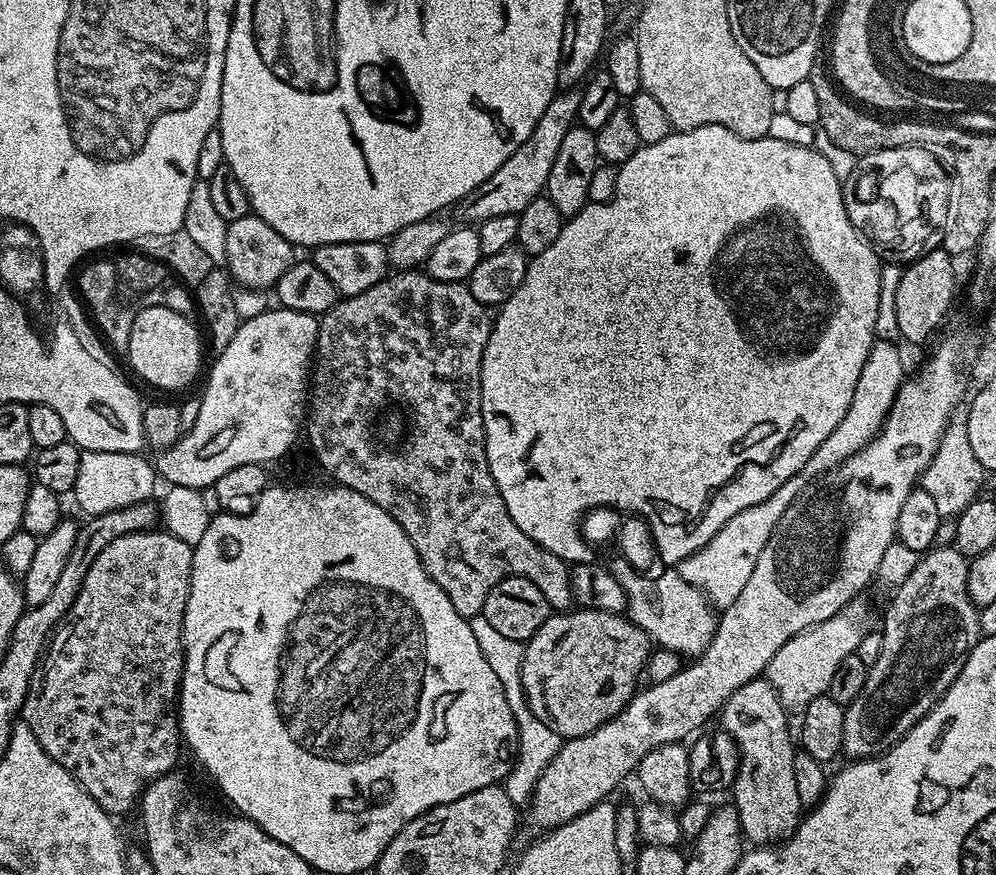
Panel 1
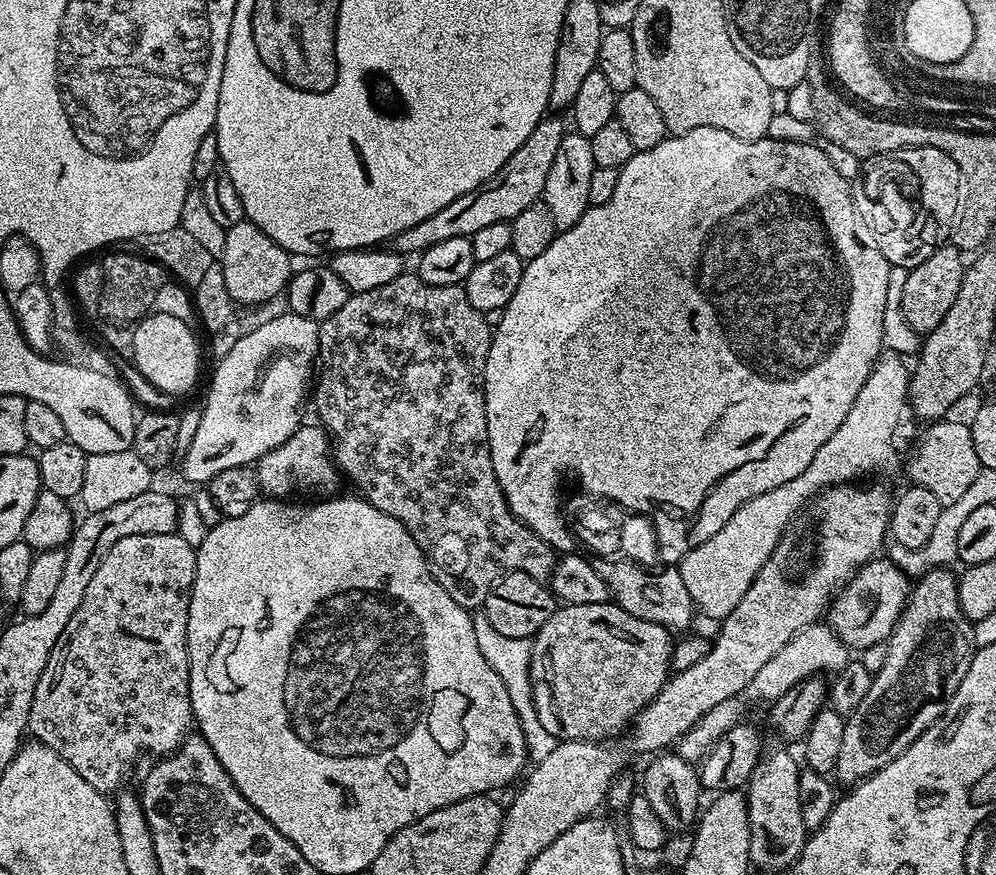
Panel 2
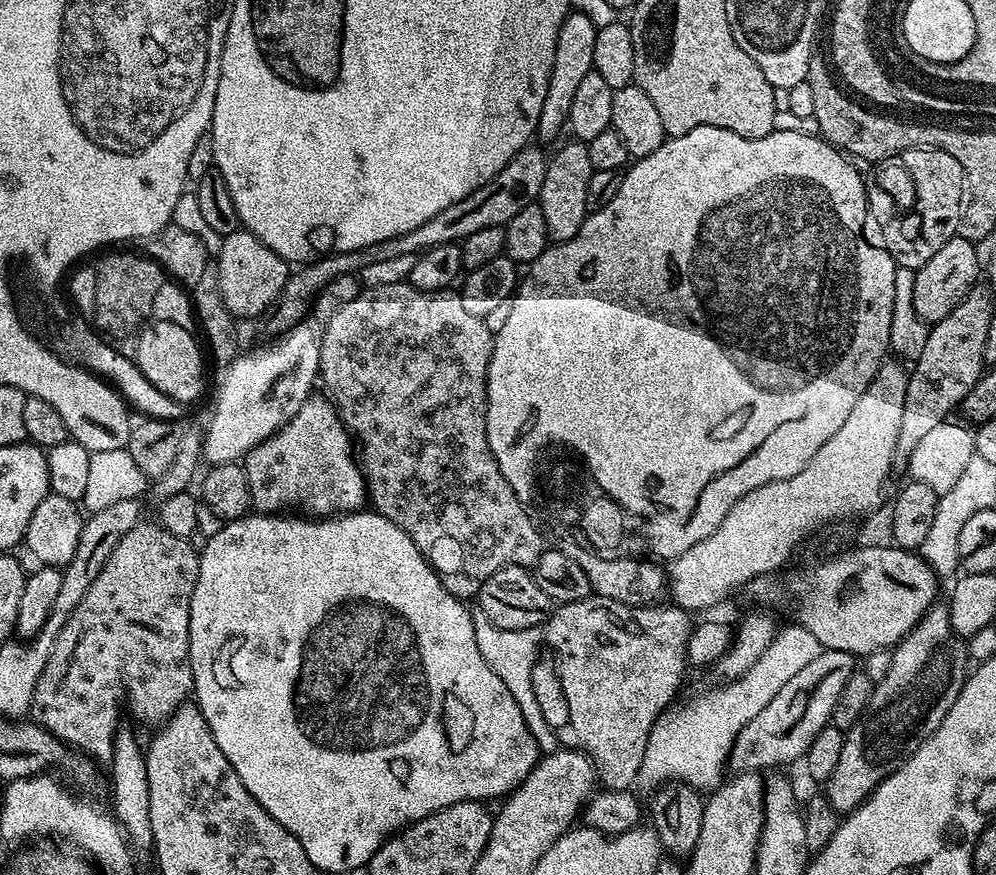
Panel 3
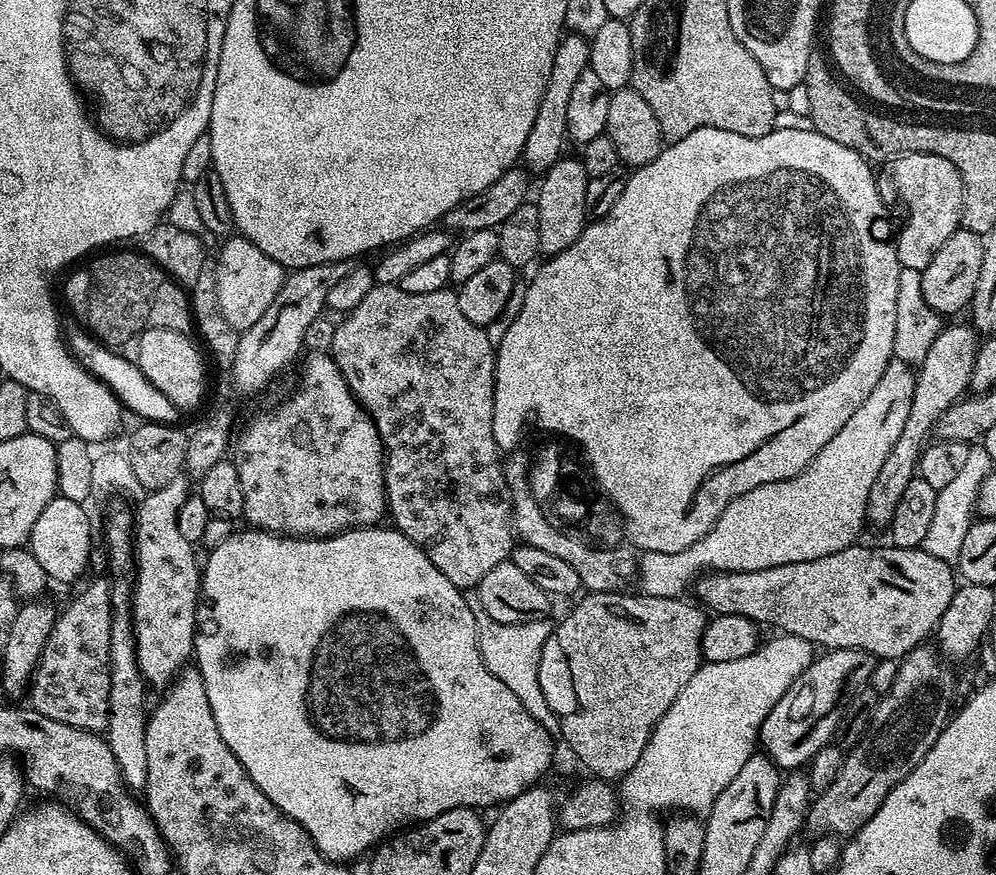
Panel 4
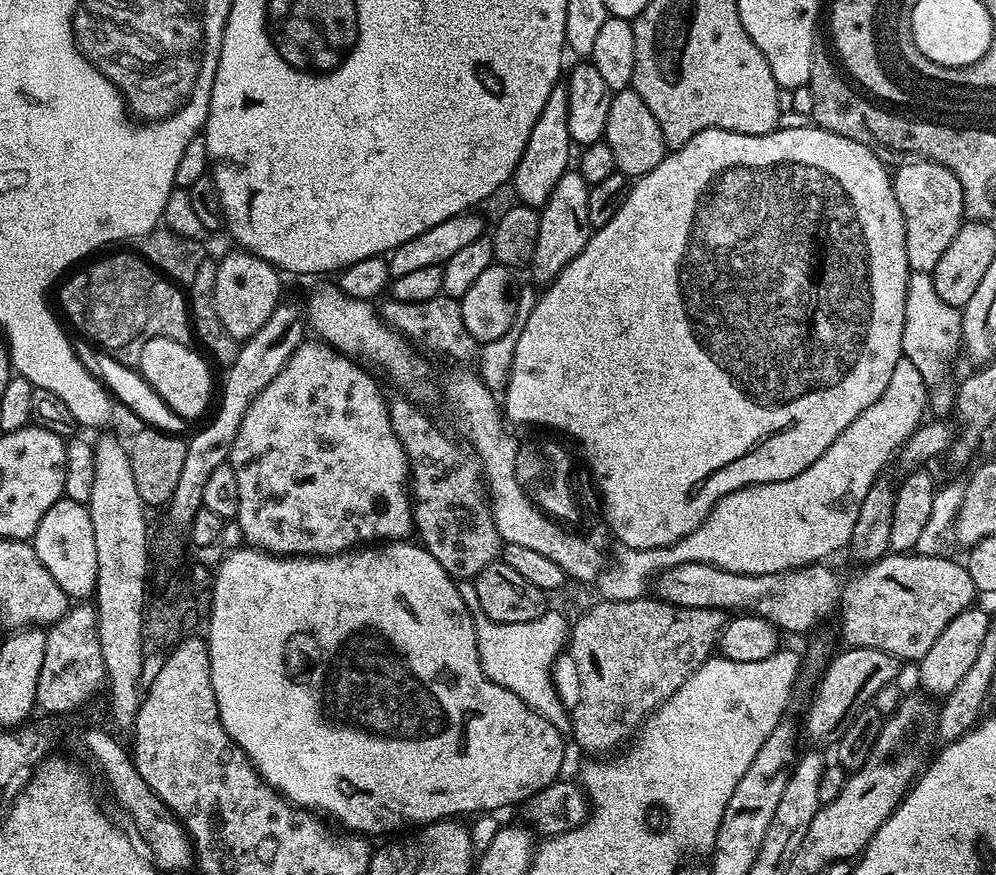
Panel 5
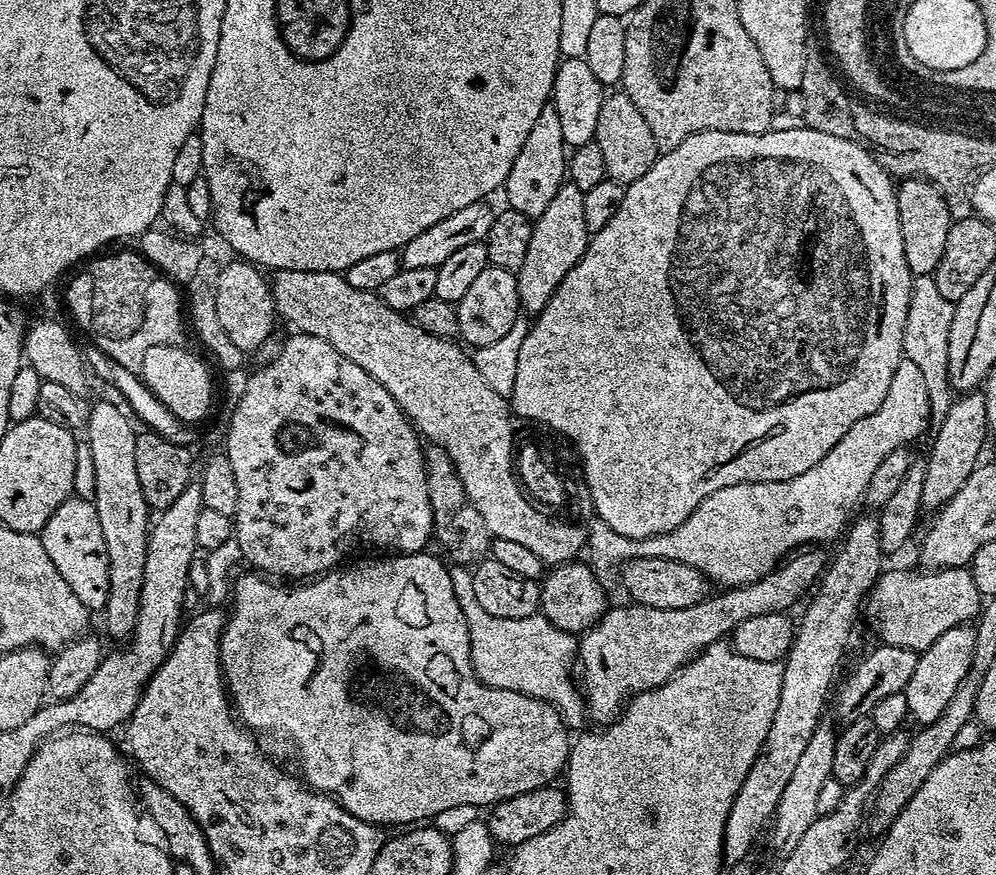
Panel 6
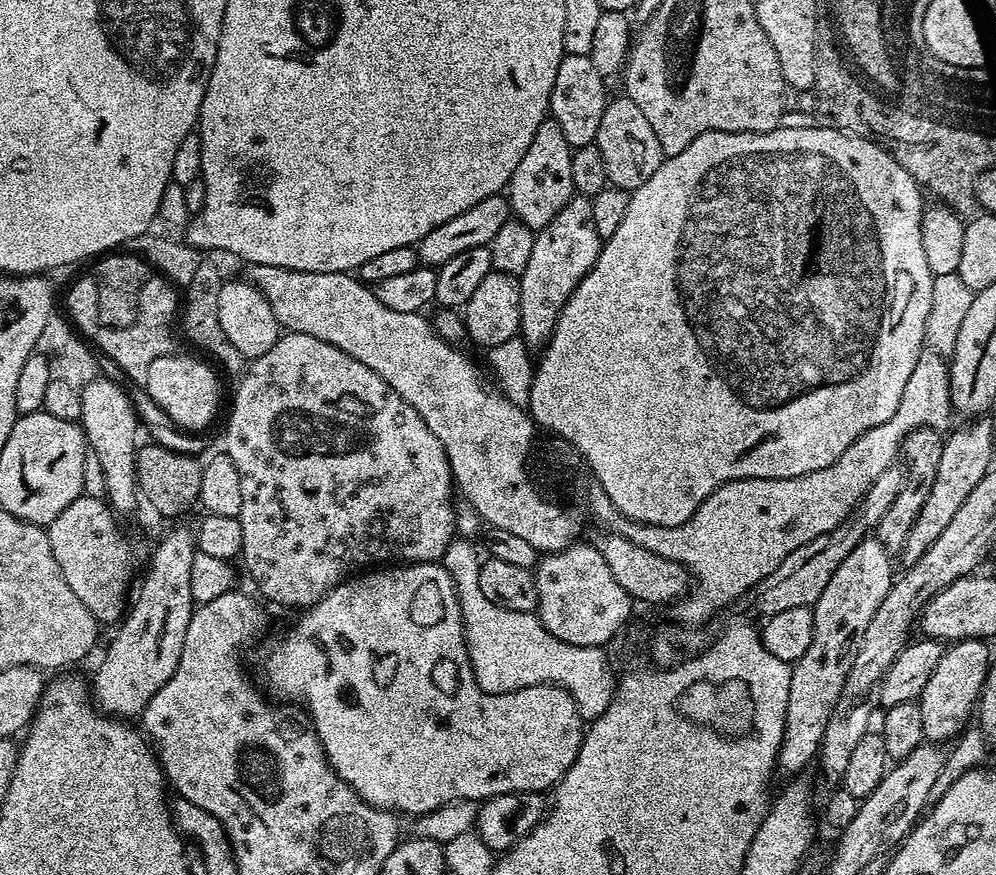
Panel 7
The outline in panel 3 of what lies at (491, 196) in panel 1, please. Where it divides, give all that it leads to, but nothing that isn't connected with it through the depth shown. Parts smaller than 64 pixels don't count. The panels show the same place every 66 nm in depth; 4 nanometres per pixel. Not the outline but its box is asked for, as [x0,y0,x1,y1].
[267,146,549,334]

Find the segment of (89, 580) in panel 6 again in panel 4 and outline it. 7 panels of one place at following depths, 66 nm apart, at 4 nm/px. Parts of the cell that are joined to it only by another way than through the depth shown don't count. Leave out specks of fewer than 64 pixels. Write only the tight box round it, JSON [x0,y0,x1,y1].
[30,494,94,584]

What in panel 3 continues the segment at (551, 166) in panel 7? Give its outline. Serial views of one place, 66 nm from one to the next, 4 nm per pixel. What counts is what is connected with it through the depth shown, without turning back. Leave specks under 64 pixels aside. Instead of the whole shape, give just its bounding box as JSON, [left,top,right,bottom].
[536,10,596,140]

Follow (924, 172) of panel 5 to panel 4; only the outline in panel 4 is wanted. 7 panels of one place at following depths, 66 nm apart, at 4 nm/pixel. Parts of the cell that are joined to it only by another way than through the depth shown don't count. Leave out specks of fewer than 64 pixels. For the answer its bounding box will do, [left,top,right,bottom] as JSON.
[890,152,966,272]

